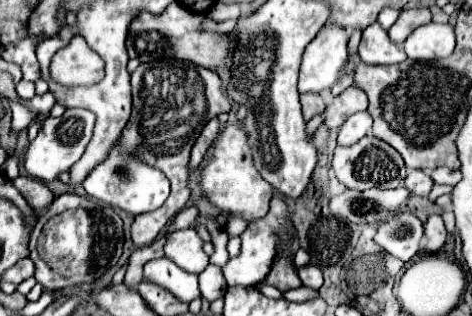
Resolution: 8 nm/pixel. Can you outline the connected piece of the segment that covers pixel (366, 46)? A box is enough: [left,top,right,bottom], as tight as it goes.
[358,21,406,65]

